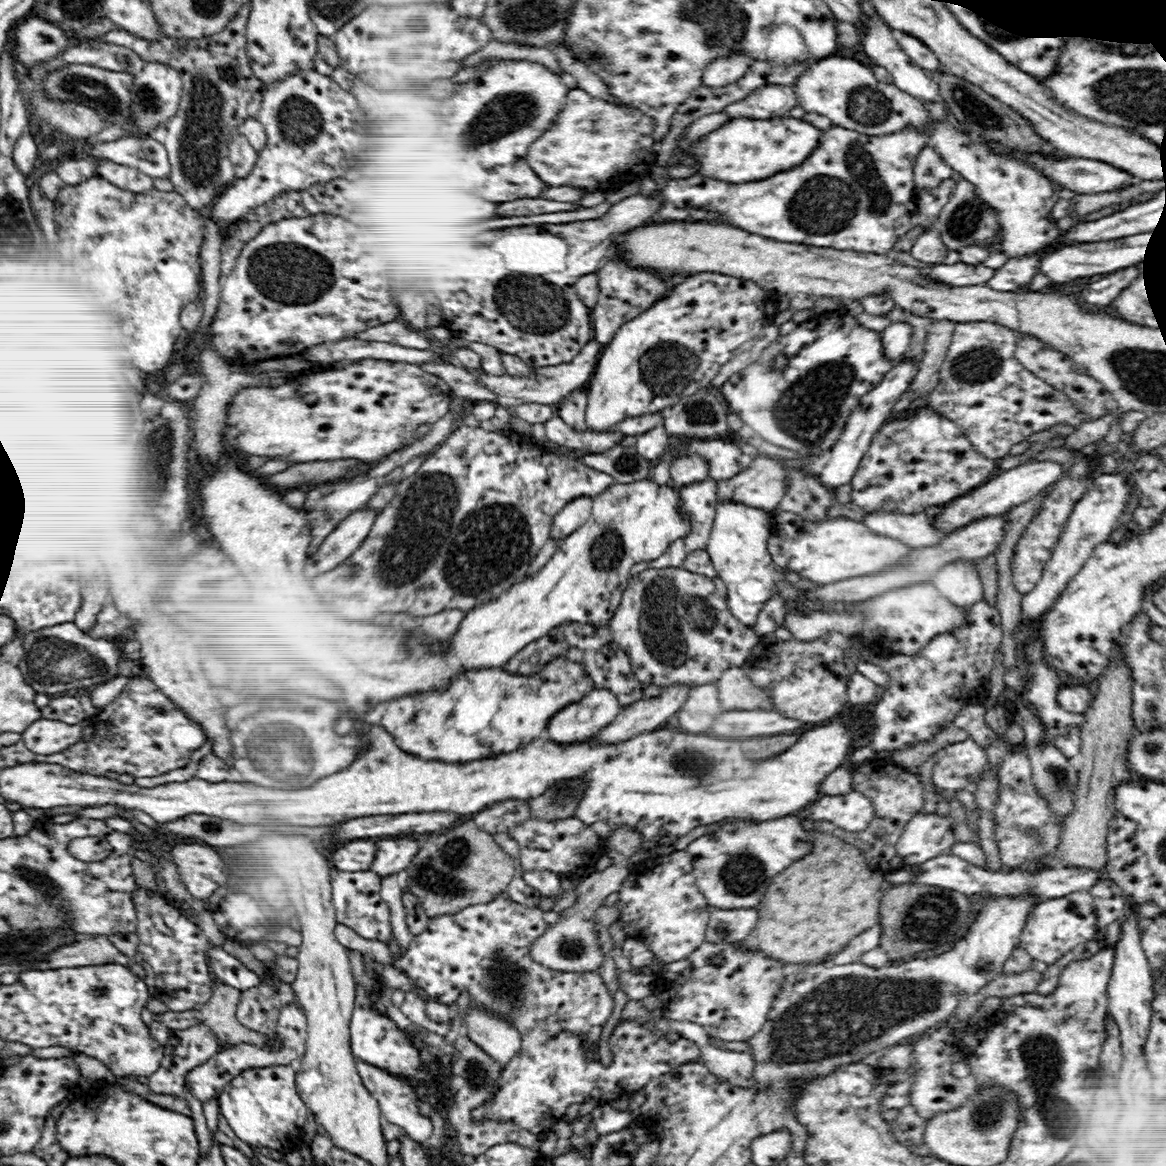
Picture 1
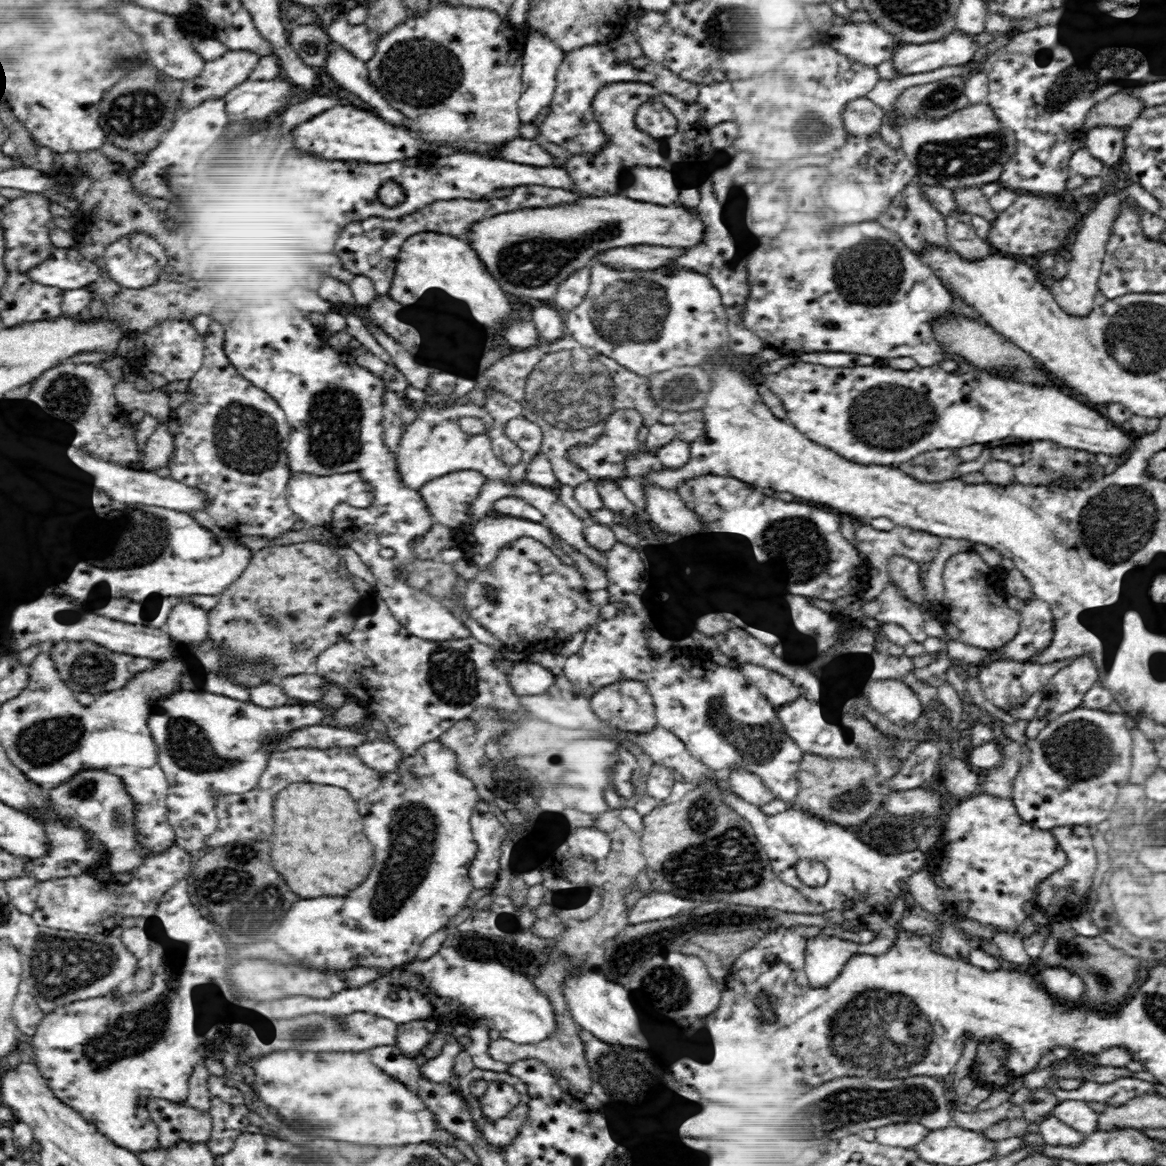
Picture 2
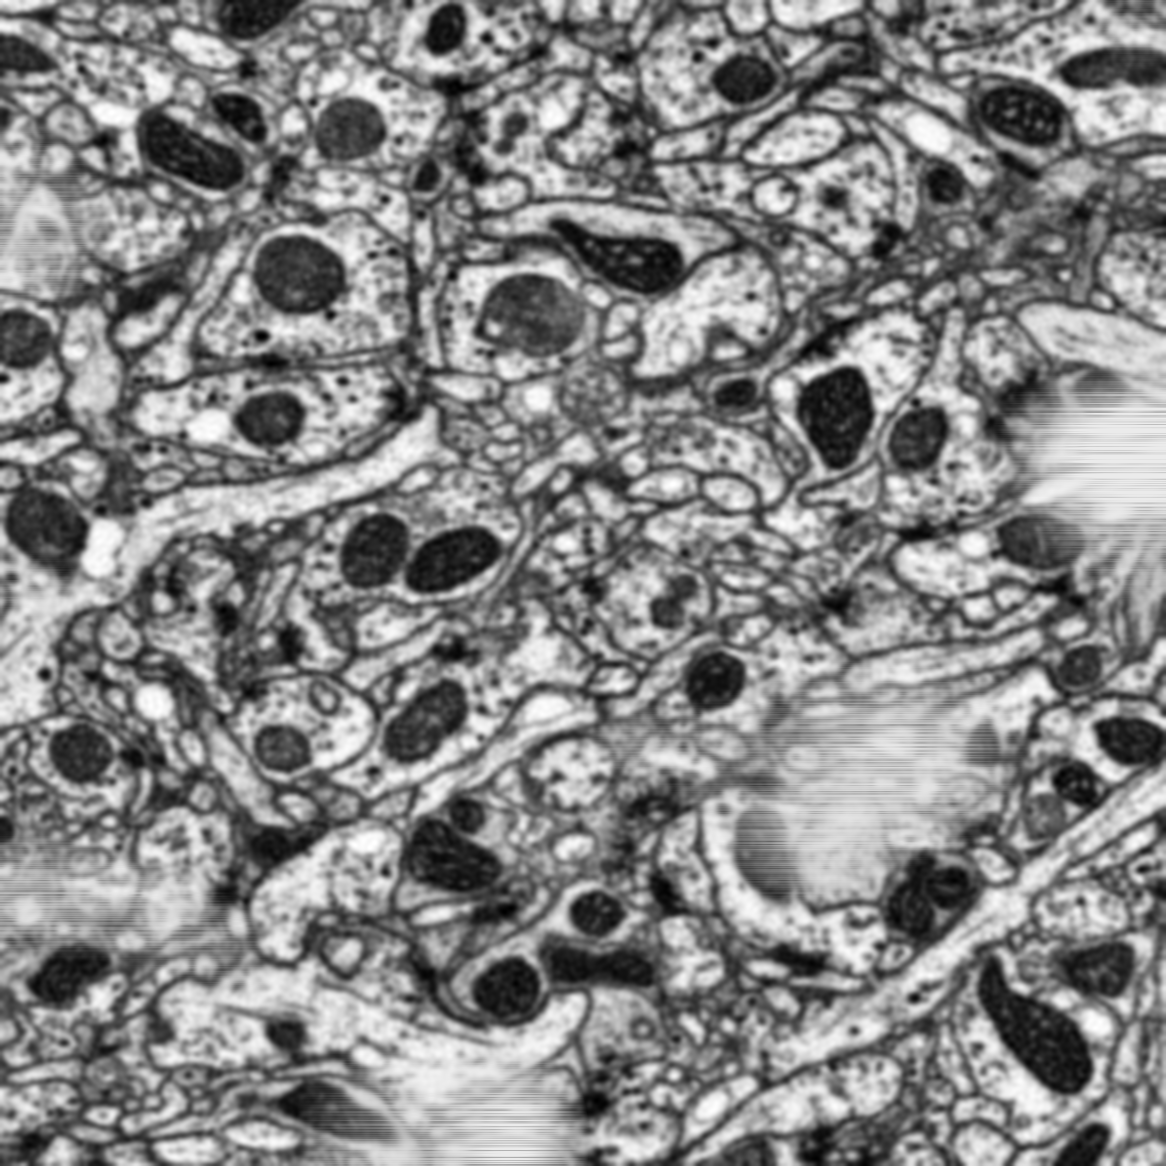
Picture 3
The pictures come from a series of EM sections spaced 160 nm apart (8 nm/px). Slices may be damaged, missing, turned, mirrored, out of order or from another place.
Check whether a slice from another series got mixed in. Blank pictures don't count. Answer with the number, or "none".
none

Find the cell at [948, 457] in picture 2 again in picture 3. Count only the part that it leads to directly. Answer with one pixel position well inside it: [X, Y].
[235, 470]

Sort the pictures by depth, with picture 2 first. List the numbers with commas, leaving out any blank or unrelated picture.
2, 3, 1

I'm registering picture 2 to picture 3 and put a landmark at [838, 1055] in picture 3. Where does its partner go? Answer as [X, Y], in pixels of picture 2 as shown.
[327, 1055]

